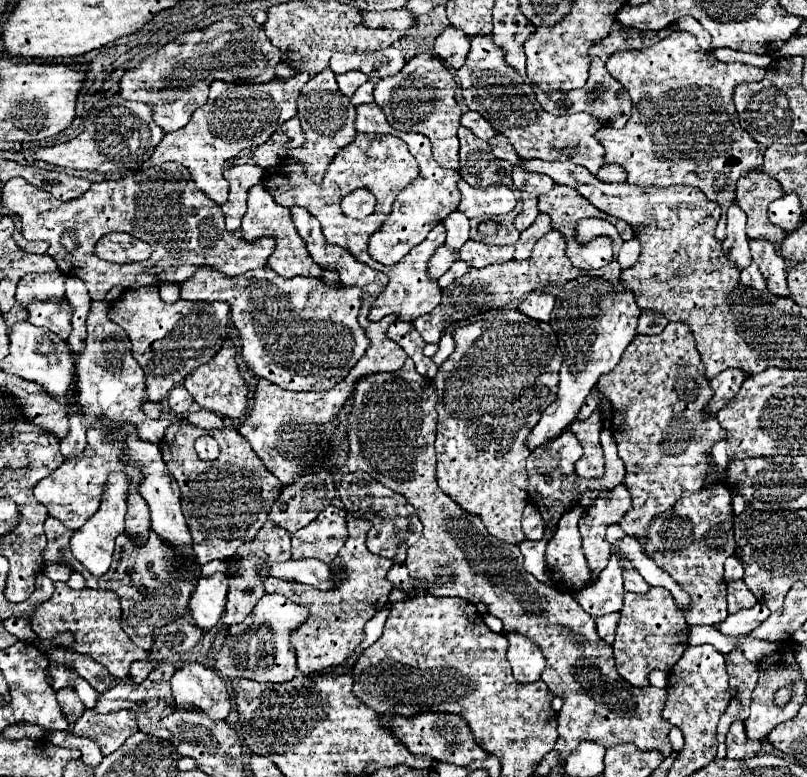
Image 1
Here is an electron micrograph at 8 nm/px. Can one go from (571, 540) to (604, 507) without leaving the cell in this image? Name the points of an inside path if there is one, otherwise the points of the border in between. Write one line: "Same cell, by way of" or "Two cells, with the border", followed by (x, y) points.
Two cells, with the border (587, 508), (583, 512), (583, 516), (581, 516), (578, 527), (579, 532), (581, 532), (582, 549), (587, 559), (588, 569), (594, 572), (594, 581)

